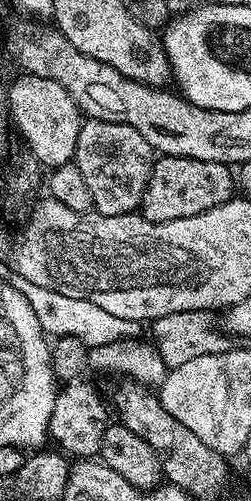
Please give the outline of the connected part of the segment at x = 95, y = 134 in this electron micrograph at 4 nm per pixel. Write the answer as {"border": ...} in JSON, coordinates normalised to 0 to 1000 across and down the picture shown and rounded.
{"border":[[[339,238],[319,250],[295,325],[359,377],[367,413],[414,431],[542,423],[598,363],[614,297],[550,259],[470,244]]]}

